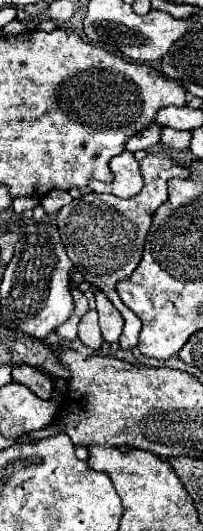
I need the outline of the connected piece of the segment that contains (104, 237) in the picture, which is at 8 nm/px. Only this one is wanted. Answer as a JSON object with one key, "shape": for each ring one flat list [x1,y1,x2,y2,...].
{"shape":[[149,153,139,162,145,187,133,199,119,199,115,195,97,195,87,193,81,199,73,199,71,205,63,207,57,213,57,227,61,233,61,243,67,249,69,259,75,269,85,277,87,283,101,289,111,303,123,315,124,327,119,337,119,347,131,351,138,344,138,336,142,328,139,317,117,295,115,287,119,281,127,279,141,261,145,235,151,227,151,217,167,201,167,181,173,177,187,177,187,169,173,163,163,153]]}

